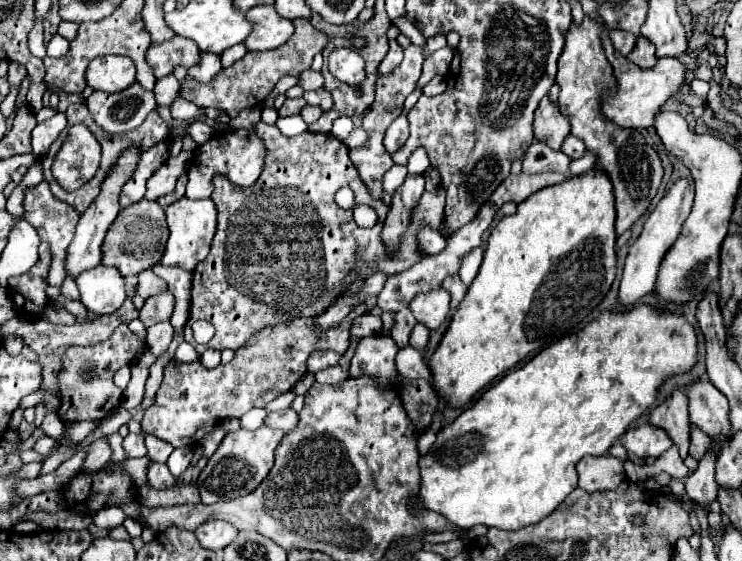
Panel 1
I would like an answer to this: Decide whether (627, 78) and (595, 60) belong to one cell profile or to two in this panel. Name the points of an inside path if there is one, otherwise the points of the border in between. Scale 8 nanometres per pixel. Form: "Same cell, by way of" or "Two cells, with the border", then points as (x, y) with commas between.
Two cells, with the border (605, 46), (608, 61), (613, 67), (614, 75), (616, 76), (617, 85), (610, 94), (603, 96), (603, 114), (620, 127), (641, 130)

